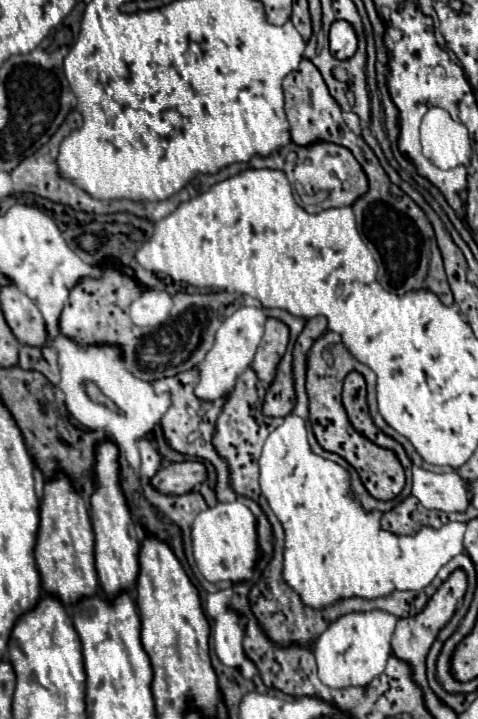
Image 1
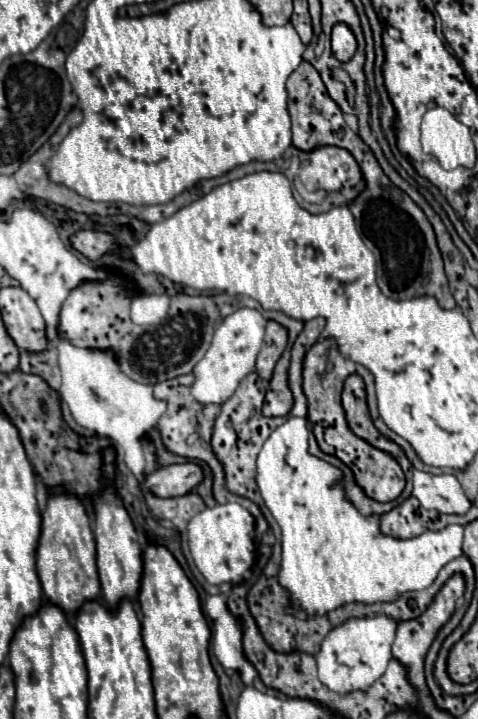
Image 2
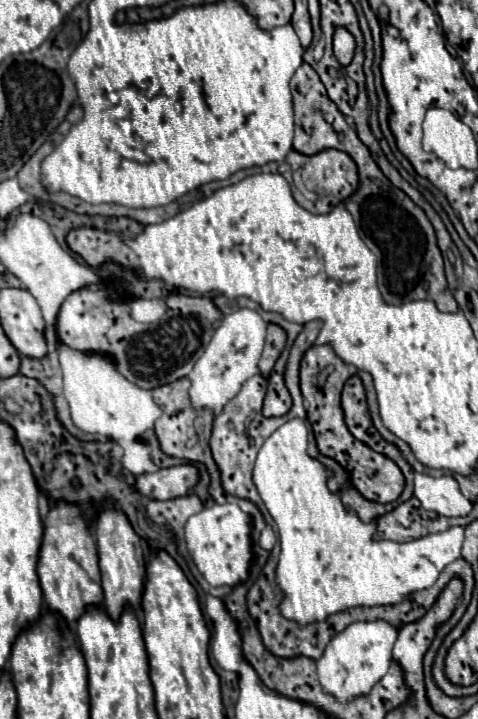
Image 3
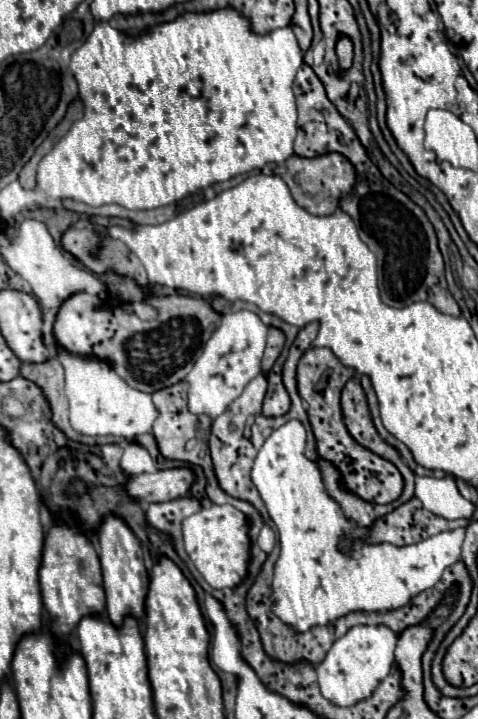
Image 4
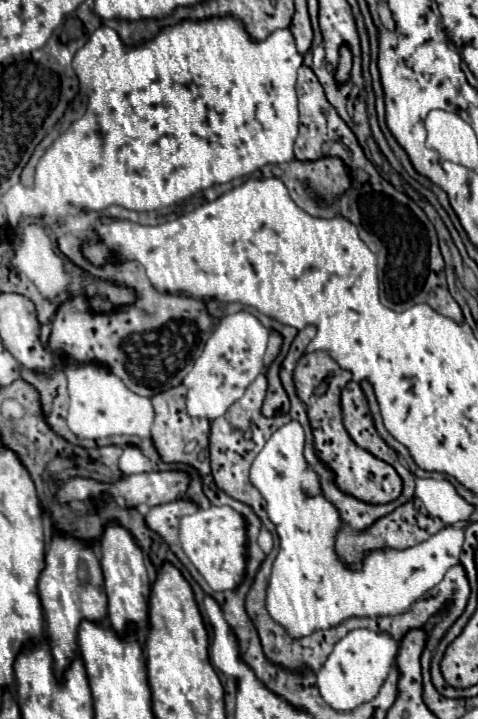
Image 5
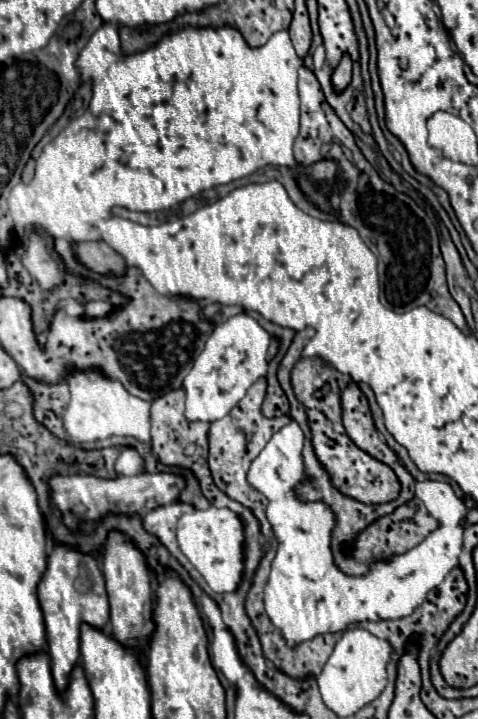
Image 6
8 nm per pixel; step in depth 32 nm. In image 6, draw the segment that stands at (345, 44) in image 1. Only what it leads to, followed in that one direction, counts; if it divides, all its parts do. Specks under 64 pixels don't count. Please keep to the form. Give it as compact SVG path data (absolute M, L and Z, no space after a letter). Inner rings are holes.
M344 56L332 74L332 90L344 92L344 88L348 88L350 80L352 80L352 60L348 56Z

